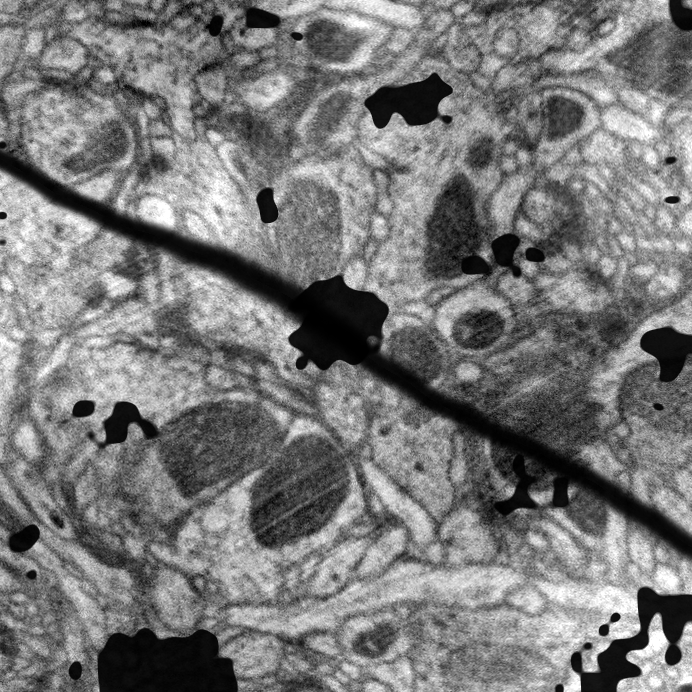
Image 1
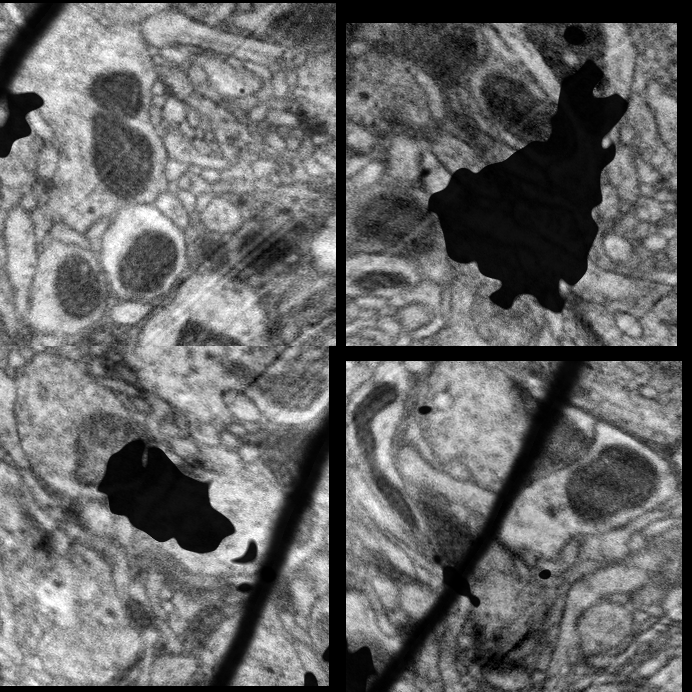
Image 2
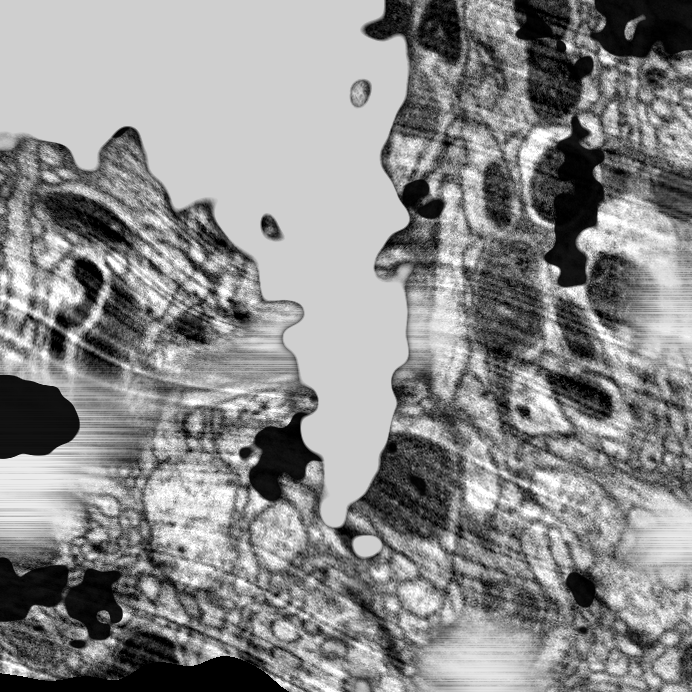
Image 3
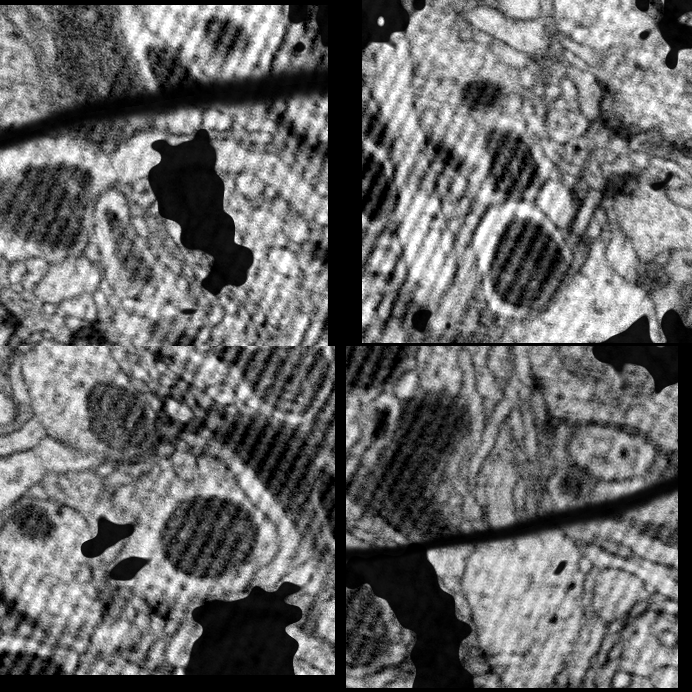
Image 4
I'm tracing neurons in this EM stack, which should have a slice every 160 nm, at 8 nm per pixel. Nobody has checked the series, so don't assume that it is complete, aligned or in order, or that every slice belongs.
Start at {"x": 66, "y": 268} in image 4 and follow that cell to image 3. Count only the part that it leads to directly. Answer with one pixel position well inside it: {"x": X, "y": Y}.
{"x": 421, "y": 600}

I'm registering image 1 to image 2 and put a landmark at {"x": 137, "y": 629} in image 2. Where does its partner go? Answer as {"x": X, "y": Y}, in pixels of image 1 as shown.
{"x": 102, "y": 260}

